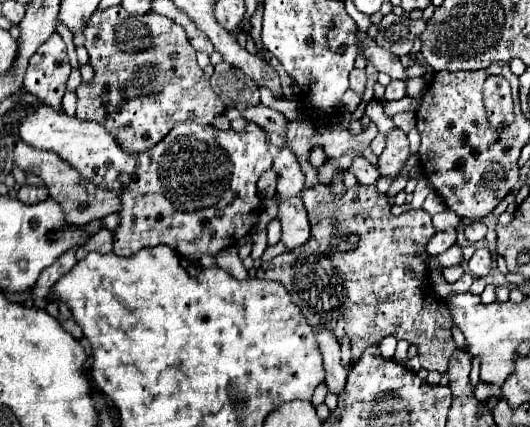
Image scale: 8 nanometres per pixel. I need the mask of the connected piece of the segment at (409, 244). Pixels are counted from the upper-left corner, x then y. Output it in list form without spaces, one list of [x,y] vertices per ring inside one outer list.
[[[304,118],[288,122],[288,148],[298,156],[298,162],[306,174],[306,186],[302,194],[302,202],[308,212],[312,236],[310,242],[302,244],[300,248],[288,250],[268,262],[262,262],[262,266],[256,270],[258,278],[264,280],[276,280],[282,282],[282,286],[292,296],[292,302],[300,308],[304,318],[310,326],[326,326],[334,332],[336,340],[342,342],[344,338],[350,340],[352,354],[350,354],[350,366],[354,366],[366,348],[380,344],[382,338],[394,336],[396,340],[406,340],[410,344],[418,346],[418,358],[422,362],[422,368],[428,372],[436,370],[444,374],[448,370],[448,362],[452,352],[456,350],[452,328],[454,320],[446,306],[446,302],[438,302],[438,298],[430,298],[430,270],[428,270],[428,252],[426,244],[434,236],[432,216],[424,210],[410,210],[400,216],[394,216],[390,212],[390,204],[384,194],[378,194],[376,186],[354,186],[346,190],[344,194],[334,196],[330,192],[330,186],[324,186],[318,182],[316,168],[310,166],[308,154],[310,154],[310,138],[314,134],[314,122],[306,122]]]

